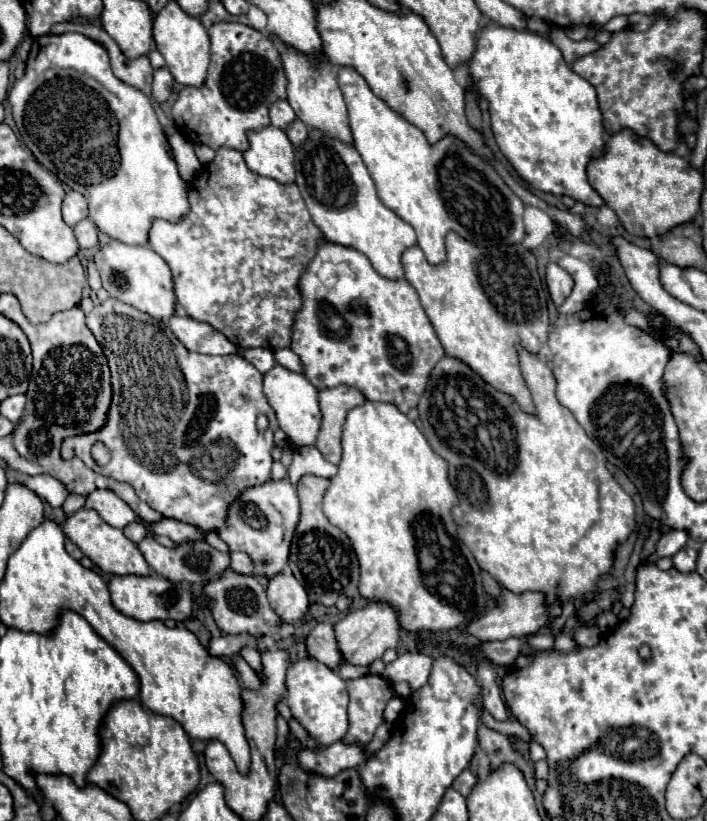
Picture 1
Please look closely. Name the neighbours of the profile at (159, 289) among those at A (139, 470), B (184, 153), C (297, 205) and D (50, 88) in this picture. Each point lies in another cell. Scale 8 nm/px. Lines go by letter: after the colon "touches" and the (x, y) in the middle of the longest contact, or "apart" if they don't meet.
A: touches (137, 309)
B: apart
C: touches (169, 269)
D: touches (127, 243)

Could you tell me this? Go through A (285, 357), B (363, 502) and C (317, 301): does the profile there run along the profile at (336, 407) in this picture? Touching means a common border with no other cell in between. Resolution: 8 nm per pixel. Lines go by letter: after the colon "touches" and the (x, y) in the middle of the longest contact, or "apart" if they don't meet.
A: apart
B: touches (343, 428)
C: touches (347, 385)

